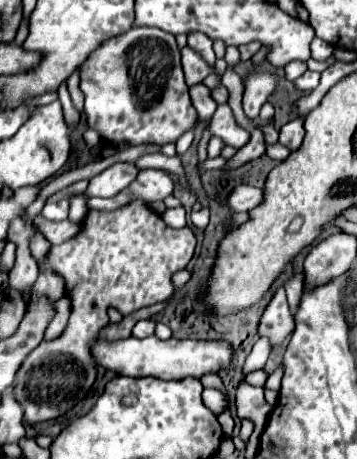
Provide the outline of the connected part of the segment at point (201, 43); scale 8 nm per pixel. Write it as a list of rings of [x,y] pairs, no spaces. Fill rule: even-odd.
[[[190,32],[188,46],[196,48],[208,60],[208,64],[214,64],[216,56],[214,56],[214,50],[212,50],[212,40],[206,34],[202,34],[202,32]]]

